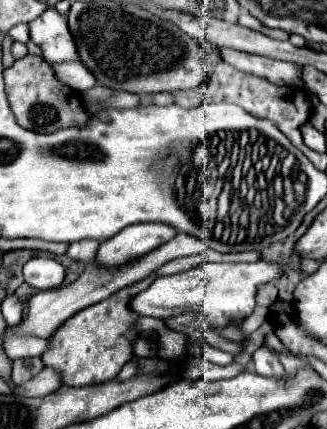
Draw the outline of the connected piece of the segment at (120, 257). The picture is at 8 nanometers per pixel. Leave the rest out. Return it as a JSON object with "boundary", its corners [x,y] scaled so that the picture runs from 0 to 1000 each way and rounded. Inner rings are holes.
{"boundary":[[[489,517],[404,522],[367,536],[355,550],[318,559],[294,592],[294,606],[312,620],[367,620],[483,578],[489,569],[526,559],[538,545],[538,531]]]}

